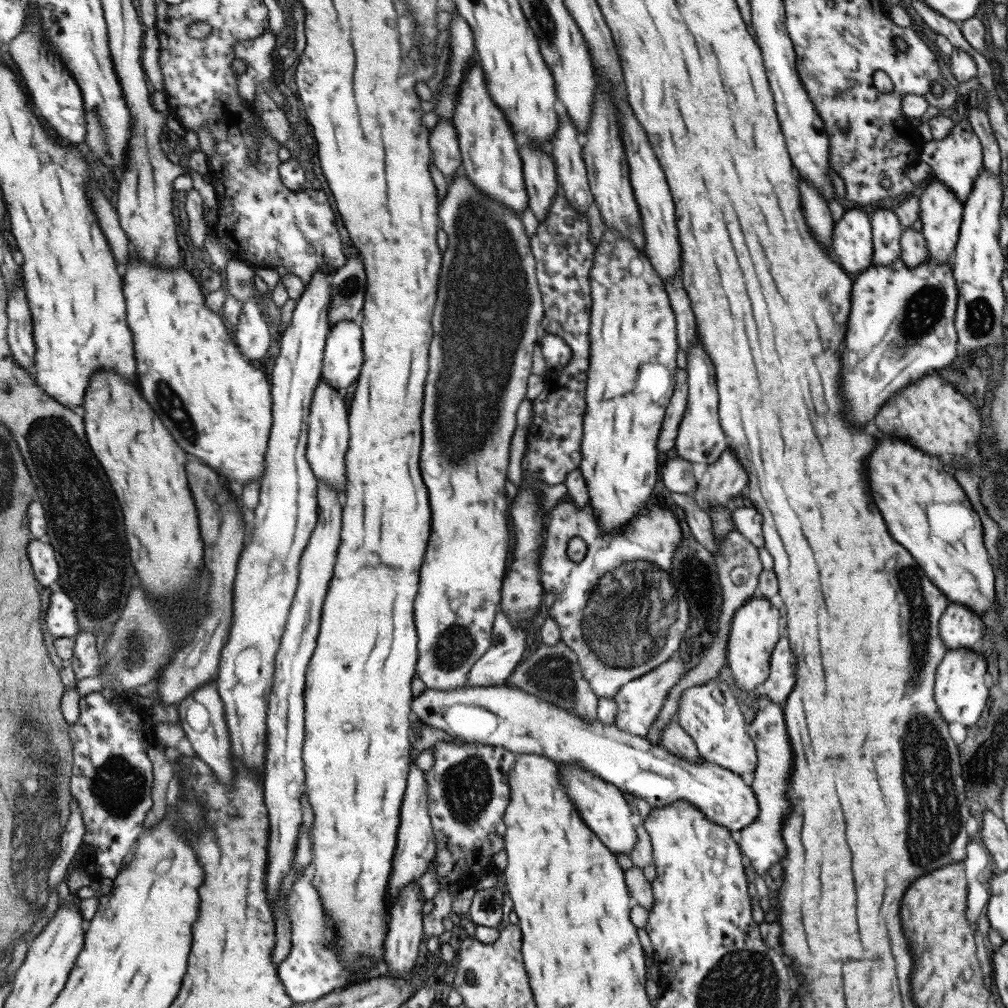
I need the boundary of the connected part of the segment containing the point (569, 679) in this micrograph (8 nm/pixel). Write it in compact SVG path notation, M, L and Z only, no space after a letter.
M559 640L555 646L541 644L528 658L517 663L503 684L537 697L553 706L574 712L580 718L596 720L597 697L582 677L575 653Z

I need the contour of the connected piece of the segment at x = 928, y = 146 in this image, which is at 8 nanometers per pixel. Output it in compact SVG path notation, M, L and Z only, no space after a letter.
M966 118L959 120L949 130L949 134L941 141L930 141L923 143L919 150L919 161L930 166L931 177L941 181L953 194L957 195L961 204L971 190L973 179L983 168L982 151L978 138L970 128Z

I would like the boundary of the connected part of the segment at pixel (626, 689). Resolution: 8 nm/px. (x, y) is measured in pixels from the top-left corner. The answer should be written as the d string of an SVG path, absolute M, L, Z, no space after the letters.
M674 655L669 660L653 668L653 670L620 686L620 690L612 697L615 701L615 707L617 707L613 719L614 725L623 732L644 737L649 732L649 727L655 720L657 712L665 703L670 688L673 688L673 685L685 673L687 671L683 667L683 662Z

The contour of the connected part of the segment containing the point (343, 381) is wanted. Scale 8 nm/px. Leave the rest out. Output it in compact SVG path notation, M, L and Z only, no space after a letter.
M345 319L330 327L324 357L324 378L344 392L361 374L362 332L358 320Z

